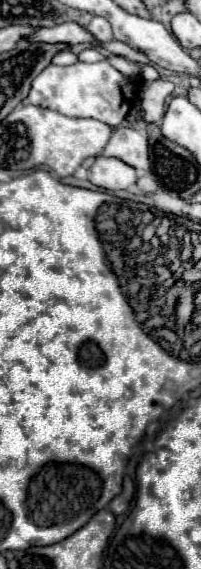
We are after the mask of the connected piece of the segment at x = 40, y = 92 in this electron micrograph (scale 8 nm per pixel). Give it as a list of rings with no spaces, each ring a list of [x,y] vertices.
[[[78,62],[74,66],[48,66],[32,84],[28,98],[22,104],[36,104],[64,116],[76,118],[96,118],[112,128],[120,126],[138,98],[140,72],[132,76],[124,76],[108,62]]]

